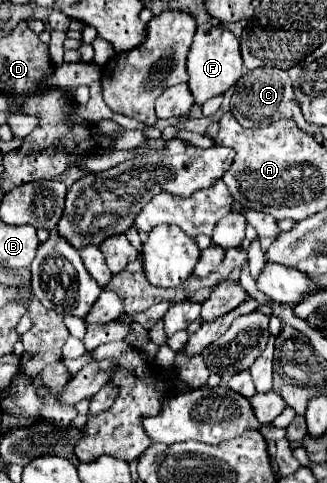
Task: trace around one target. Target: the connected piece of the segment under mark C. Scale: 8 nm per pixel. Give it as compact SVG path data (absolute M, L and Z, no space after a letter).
M259 67L253 71L245 71L241 79L233 87L233 97L231 97L231 115L249 129L255 127L265 127L273 121L279 119L295 119L299 127L305 127L305 119L301 115L299 103L295 101L293 87L289 83L289 77L281 69L269 69L269 67Z

